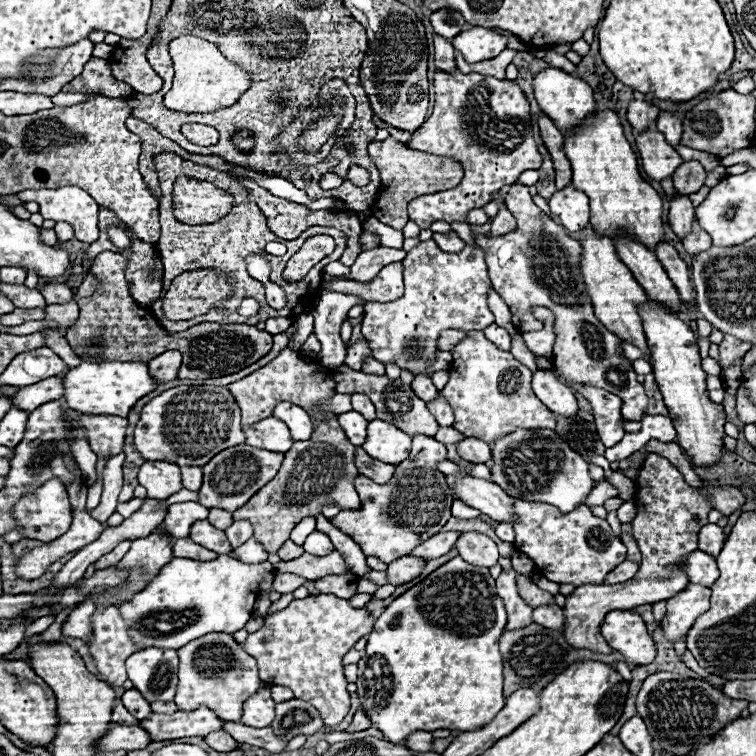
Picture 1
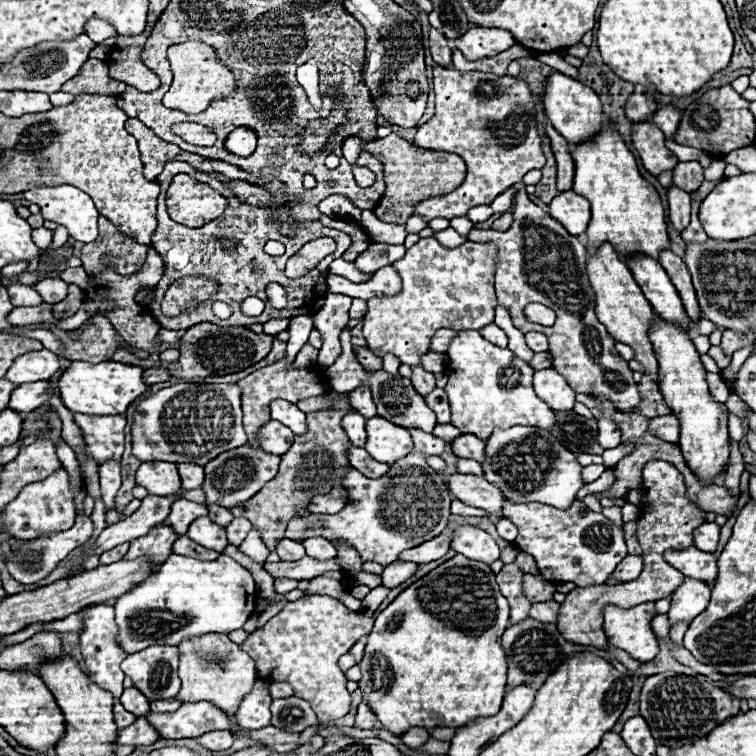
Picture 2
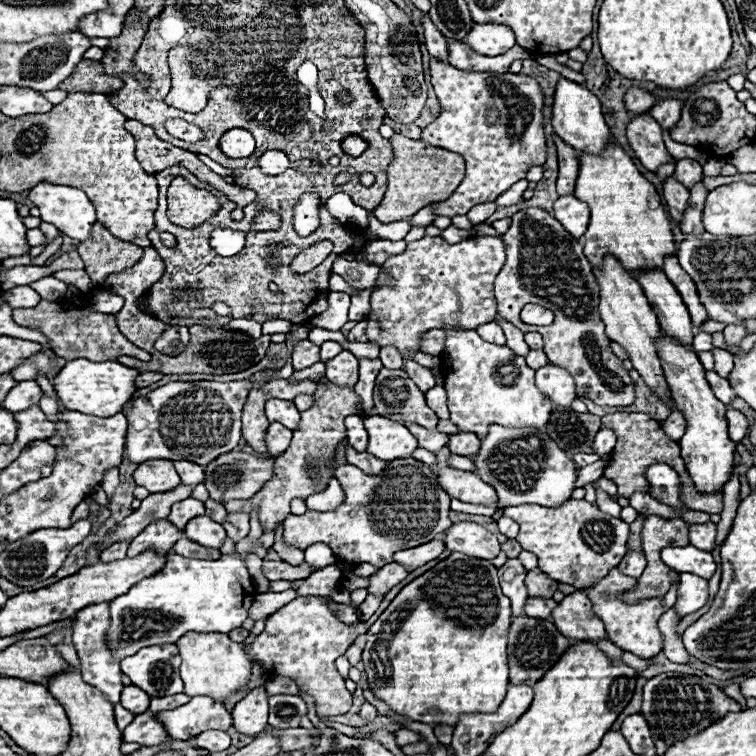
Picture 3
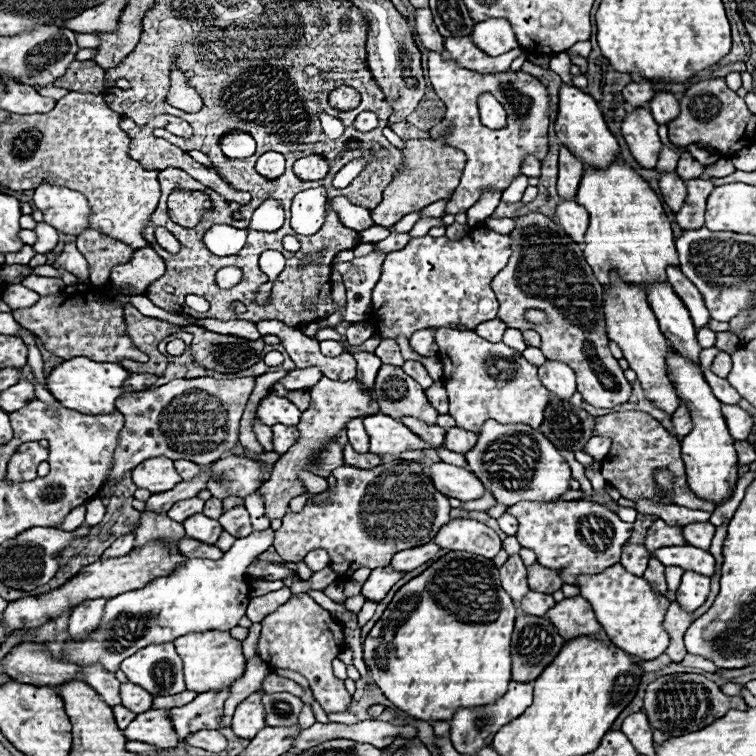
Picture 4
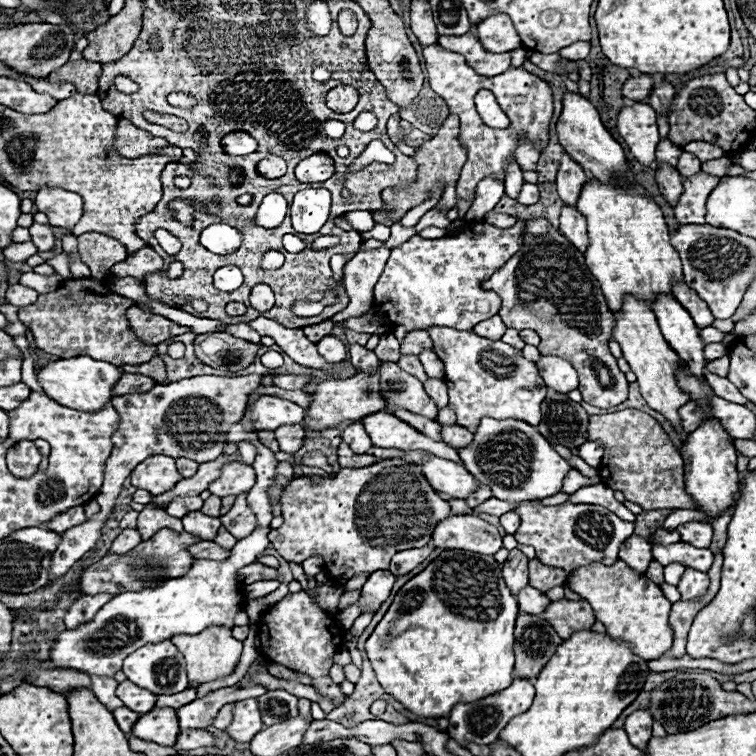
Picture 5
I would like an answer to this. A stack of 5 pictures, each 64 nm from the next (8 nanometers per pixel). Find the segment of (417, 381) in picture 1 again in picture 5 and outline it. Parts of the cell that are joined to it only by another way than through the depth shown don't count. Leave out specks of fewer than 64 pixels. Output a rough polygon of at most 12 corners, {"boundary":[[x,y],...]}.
{"boundary":[[400,354],[398,364],[402,370],[426,380],[418,356]]}

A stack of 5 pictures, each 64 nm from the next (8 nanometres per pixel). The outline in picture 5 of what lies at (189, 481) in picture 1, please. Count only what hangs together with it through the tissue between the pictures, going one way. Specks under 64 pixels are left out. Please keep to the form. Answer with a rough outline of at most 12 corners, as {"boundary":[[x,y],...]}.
{"boundary":[[176,458],[176,468],[184,478],[194,476],[194,460]]}

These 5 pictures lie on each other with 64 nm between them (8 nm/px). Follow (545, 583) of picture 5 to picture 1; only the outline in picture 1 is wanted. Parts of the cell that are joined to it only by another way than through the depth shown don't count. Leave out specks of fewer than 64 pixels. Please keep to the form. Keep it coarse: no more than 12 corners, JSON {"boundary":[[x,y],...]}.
{"boundary":[[524,574],[518,576],[518,592],[536,608],[552,604],[554,596],[538,588],[536,582]]}

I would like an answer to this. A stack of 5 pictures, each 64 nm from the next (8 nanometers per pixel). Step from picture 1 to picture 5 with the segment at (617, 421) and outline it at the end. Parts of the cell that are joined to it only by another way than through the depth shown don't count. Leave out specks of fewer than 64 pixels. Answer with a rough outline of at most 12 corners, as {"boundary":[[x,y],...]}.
{"boundary":[[584,442],[578,456],[598,468],[602,446],[598,442]]}

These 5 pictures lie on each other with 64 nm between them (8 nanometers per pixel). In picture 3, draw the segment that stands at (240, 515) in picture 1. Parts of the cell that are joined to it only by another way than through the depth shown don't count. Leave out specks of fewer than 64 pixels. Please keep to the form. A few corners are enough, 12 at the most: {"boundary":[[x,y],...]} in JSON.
{"boundary":[[320,378],[274,476],[228,512],[260,508],[274,530],[294,498],[334,476],[344,418],[364,414],[352,386]]}

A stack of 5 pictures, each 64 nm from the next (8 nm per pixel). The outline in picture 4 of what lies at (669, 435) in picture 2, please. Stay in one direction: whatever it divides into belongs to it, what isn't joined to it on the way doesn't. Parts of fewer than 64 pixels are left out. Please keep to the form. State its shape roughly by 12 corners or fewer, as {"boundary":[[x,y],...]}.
{"boundary":[[686,406],[672,416],[674,434],[678,438],[692,430],[692,418]]}

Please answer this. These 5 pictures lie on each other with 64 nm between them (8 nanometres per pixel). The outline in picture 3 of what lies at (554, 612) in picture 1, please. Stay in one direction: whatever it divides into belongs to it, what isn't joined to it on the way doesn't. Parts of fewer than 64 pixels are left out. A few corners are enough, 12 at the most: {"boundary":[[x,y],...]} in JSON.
{"boundary":[[528,596],[524,614],[548,620],[558,606],[552,598]]}

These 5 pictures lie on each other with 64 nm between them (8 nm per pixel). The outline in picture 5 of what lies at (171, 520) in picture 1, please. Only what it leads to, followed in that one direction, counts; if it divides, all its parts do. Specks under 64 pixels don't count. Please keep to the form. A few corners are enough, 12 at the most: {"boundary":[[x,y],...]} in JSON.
{"boundary":[[174,496],[166,506],[170,516],[182,518],[186,512],[202,508],[200,496]]}

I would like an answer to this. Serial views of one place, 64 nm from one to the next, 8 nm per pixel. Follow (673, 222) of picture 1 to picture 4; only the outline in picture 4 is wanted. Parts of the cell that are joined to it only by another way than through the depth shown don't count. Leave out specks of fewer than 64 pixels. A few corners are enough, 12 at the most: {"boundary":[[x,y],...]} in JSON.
{"boundary":[[676,172],[660,174],[664,202],[678,212],[686,184]]}

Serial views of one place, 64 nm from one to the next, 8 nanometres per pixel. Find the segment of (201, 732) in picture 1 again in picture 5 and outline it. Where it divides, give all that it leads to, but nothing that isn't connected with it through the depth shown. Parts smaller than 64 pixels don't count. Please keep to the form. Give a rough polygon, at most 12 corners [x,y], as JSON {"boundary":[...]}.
{"boundary":[[262,684],[220,688],[178,708],[180,728],[206,728],[224,704],[258,698]]}

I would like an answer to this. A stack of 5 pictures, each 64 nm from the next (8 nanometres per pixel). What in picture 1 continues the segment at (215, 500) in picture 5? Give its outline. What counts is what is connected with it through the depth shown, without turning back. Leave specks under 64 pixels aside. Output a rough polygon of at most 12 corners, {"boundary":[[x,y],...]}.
{"boundary":[[210,508],[208,522],[226,530],[234,520],[220,508]]}

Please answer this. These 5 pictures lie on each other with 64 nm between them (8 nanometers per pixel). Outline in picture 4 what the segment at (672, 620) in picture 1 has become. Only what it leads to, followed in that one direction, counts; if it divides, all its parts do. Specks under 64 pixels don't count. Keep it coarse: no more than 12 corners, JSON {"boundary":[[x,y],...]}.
{"boundary":[[686,570],[676,602],[684,610],[700,608],[710,578]]}

